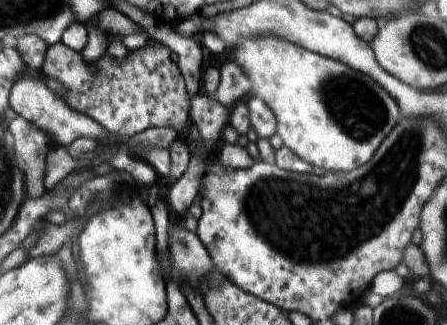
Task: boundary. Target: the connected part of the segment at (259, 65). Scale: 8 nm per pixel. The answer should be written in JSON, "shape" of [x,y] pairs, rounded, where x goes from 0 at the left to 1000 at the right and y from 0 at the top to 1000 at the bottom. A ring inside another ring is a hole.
{"shape":[[[577,111],[568,123],[546,123],[523,142],[523,163],[523,191],[559,240],[555,289],[593,311],[617,351],[617,412],[631,425],[631,443],[698,511],[716,511],[745,532],[790,526],[837,480],[843,455],[893,378],[897,335],[888,308],[834,237],[805,218],[792,222],[763,188],[720,172],[622,111]]]}

